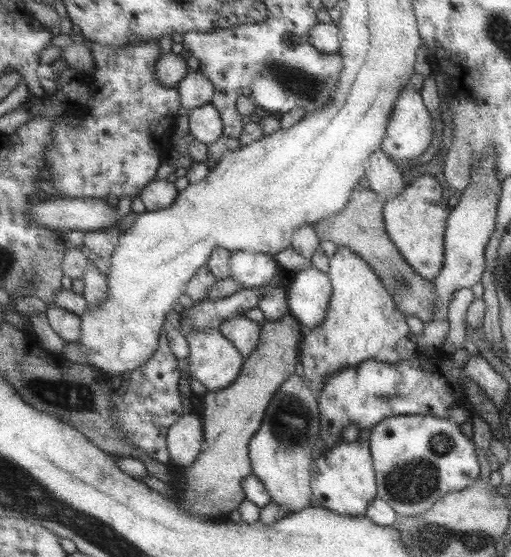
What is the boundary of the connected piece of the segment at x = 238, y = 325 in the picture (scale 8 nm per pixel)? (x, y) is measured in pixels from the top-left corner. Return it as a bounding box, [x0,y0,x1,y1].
[219,317,261,359]

